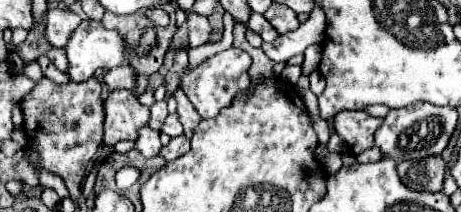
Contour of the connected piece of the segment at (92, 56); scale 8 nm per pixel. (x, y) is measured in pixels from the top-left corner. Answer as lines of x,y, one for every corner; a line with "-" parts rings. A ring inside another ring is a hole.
84,19
78,29
74,29
74,33
70,35
70,41
66,43
66,55
68,55
68,71
66,75
72,77
72,81
82,83
86,79
90,79
94,75
96,69
112,69
118,65
126,65
126,45
120,39
120,35
116,31
108,31
102,29
100,21
92,21
92,19

